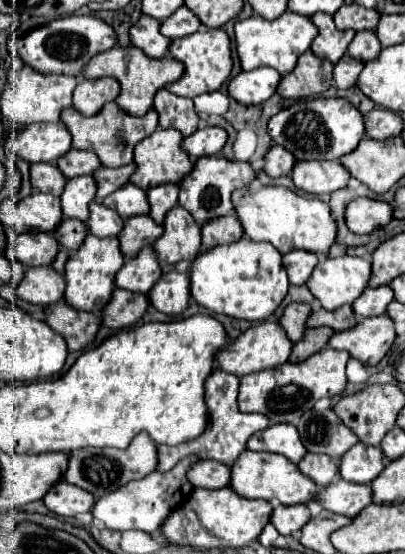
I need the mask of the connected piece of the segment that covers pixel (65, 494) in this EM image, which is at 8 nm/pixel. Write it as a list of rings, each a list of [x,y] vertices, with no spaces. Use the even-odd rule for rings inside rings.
[[[57,483],[43,499],[43,503],[47,505],[49,511],[63,515],[63,517],[73,517],[77,513],[87,513],[93,509],[95,505],[95,497],[93,493],[79,489],[75,485],[69,483]]]

